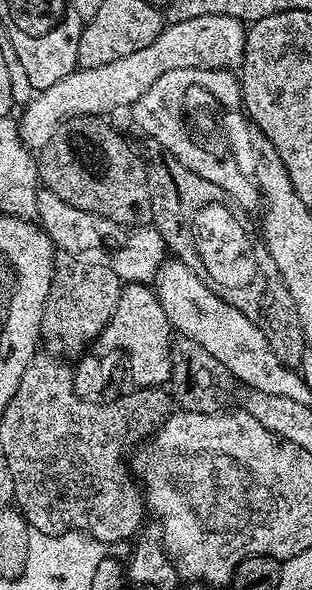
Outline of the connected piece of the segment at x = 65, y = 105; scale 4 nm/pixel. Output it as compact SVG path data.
M201 16L200 18L188 18L188 22L176 22L166 24L160 35L148 46L140 50L132 50L132 54L124 54L116 58L116 62L108 62L104 66L95 68L83 68L69 72L64 78L60 78L52 86L41 89L38 96L22 112L22 120L17 121L18 136L22 143L31 150L40 150L48 142L50 133L56 124L68 120L72 116L105 117L105 112L110 112L114 107L122 108L132 106L160 74L177 68L224 68L234 70L241 65L244 46L246 45L246 28L243 21L231 16Z

